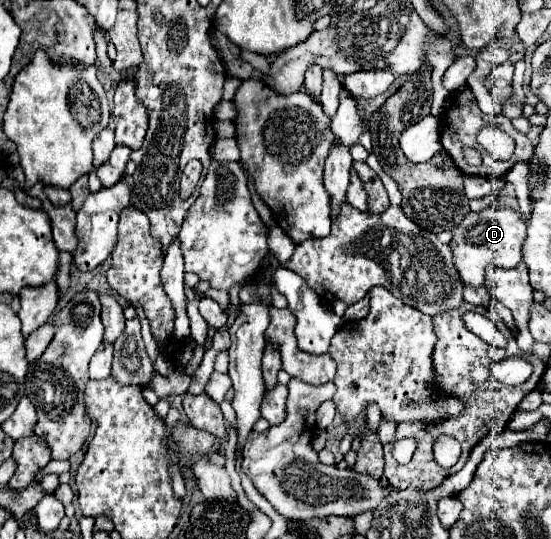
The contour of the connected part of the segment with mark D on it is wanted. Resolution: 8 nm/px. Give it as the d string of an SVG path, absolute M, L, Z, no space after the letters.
M490 205L488 209L480 211L480 213L468 213L464 217L464 221L452 229L452 255L454 255L454 265L460 273L460 277L466 281L466 285L472 287L480 287L484 285L486 279L486 269L490 265L498 265L502 269L512 269L514 265L518 265L522 261L520 255L520 247L526 235L526 221L522 219L522 215L518 211L514 211L512 207L500 207L494 209L494 205Z

